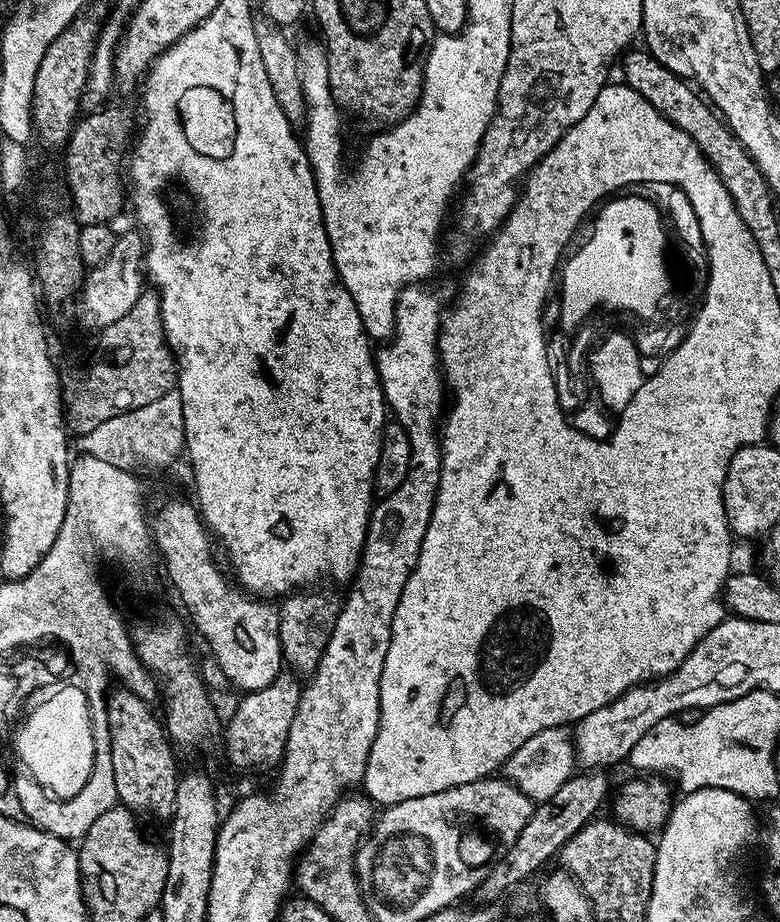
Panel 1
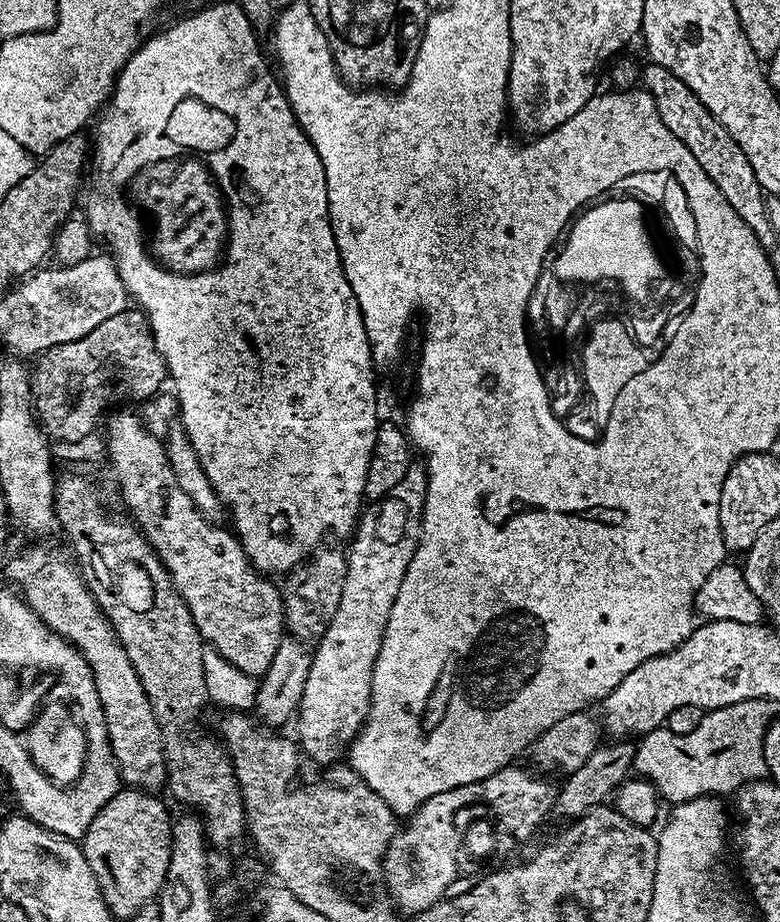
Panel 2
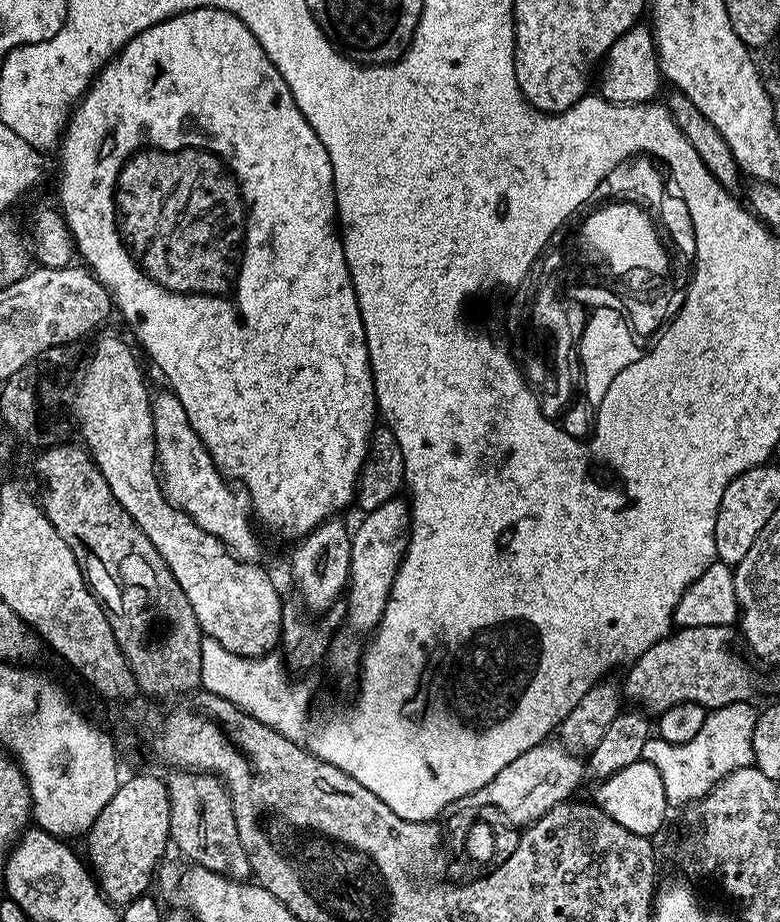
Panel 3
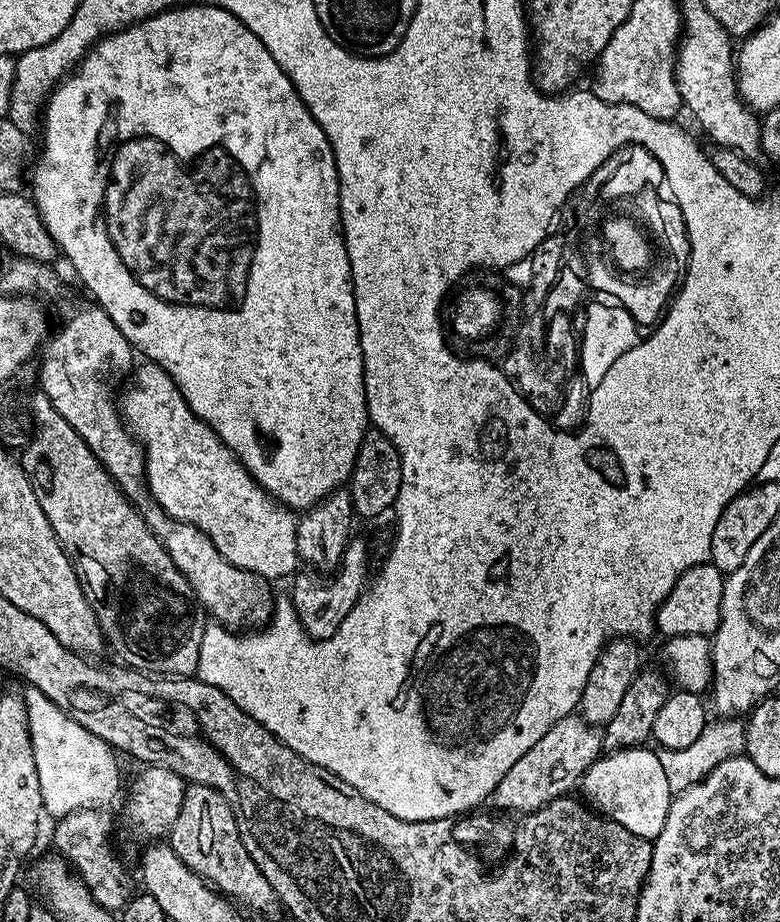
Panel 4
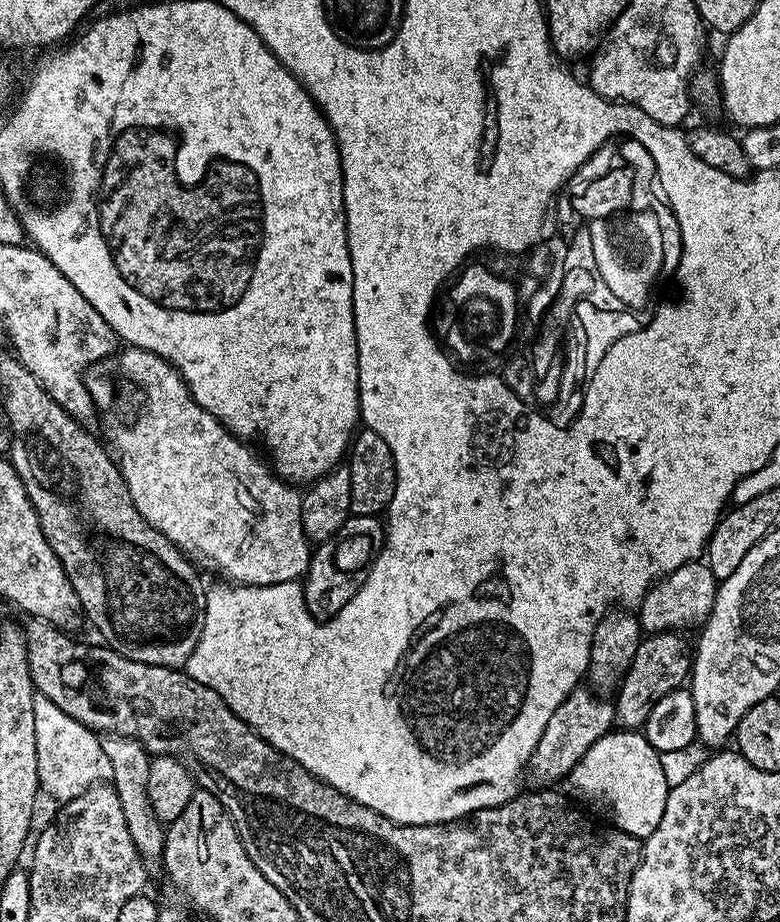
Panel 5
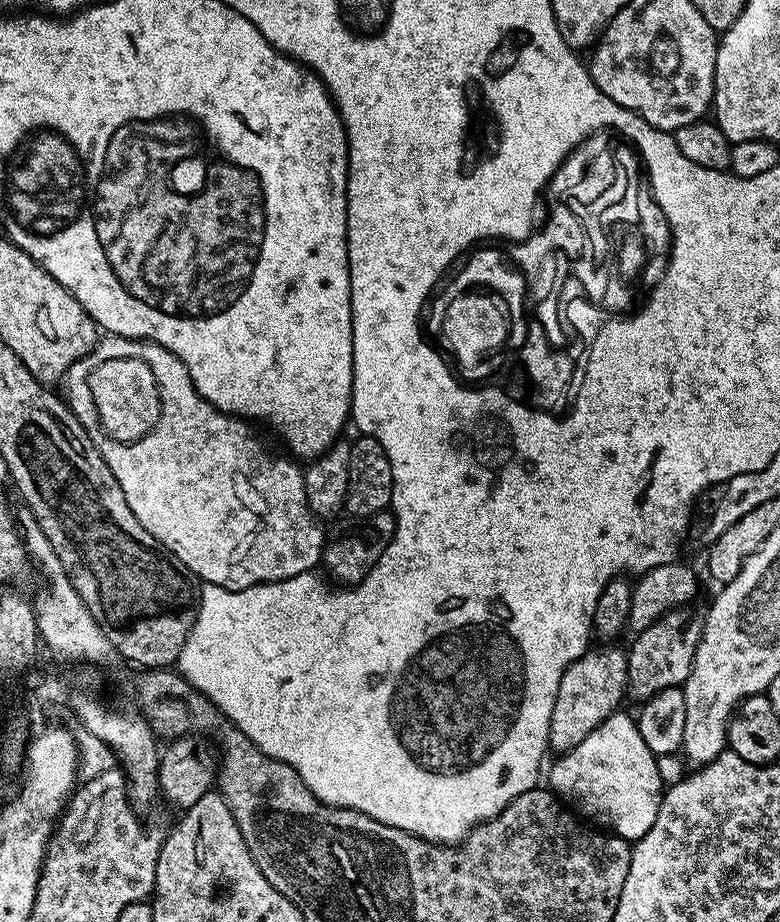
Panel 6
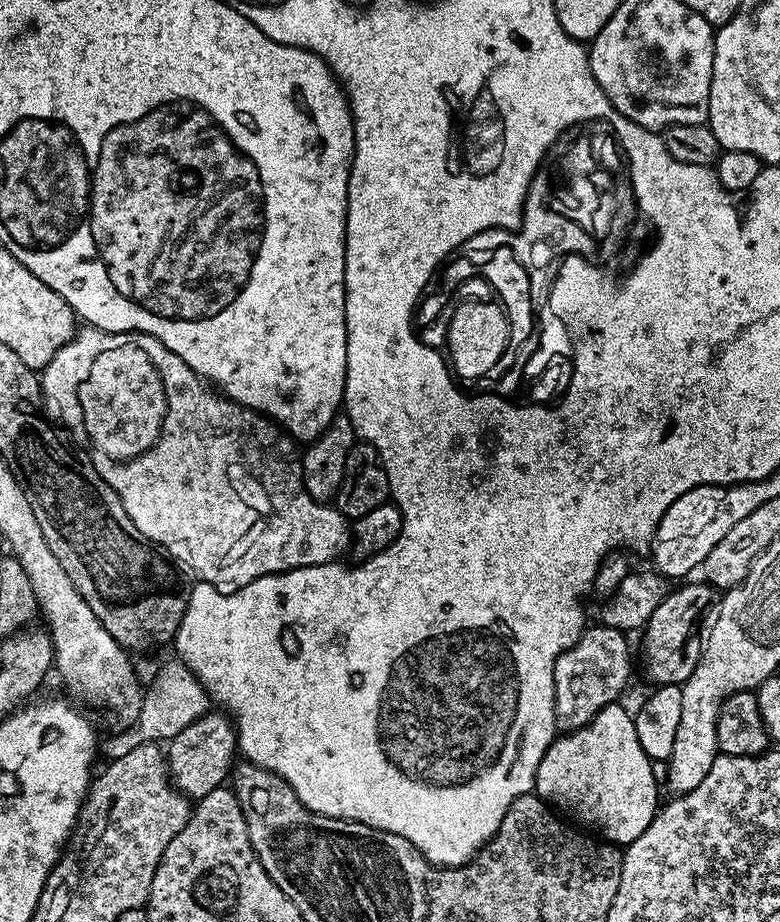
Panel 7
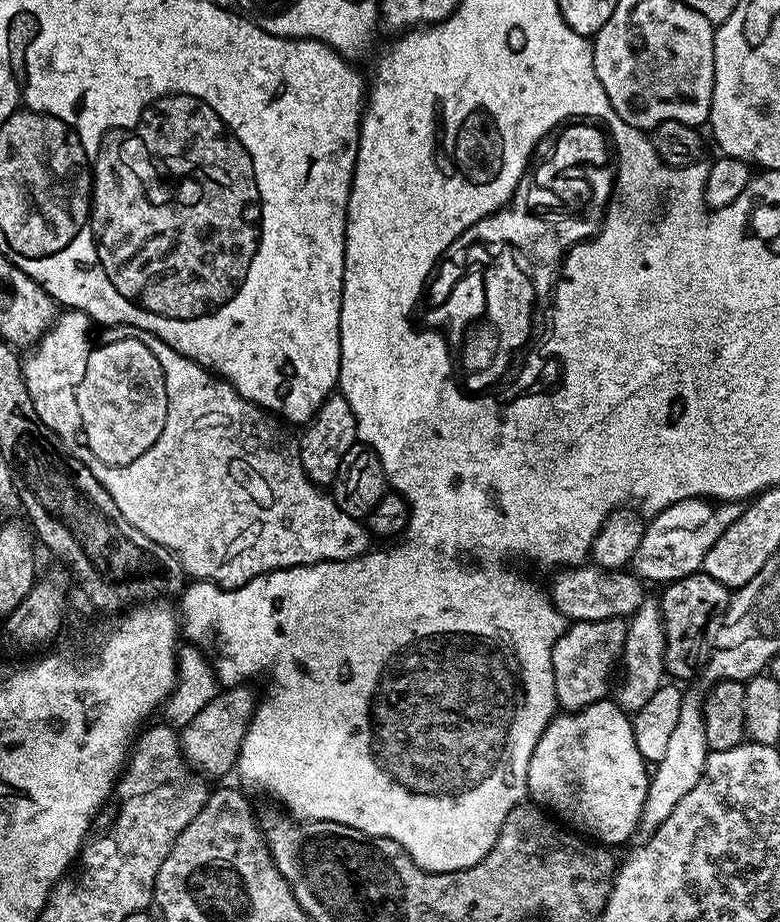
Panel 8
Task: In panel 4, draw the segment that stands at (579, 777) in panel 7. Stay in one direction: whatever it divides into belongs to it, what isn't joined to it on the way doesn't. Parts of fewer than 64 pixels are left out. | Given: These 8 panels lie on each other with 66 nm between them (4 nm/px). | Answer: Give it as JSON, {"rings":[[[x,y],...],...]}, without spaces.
{"rings":[[[617,748],[609,751],[609,760],[607,756],[596,760],[586,770],[582,789],[583,799],[601,816],[618,822],[618,826],[626,826],[630,834],[653,841],[658,834],[662,834],[662,826],[666,826],[666,814],[674,794],[670,790],[670,782],[666,782],[666,770],[662,770],[657,753],[644,751],[648,750]]]}

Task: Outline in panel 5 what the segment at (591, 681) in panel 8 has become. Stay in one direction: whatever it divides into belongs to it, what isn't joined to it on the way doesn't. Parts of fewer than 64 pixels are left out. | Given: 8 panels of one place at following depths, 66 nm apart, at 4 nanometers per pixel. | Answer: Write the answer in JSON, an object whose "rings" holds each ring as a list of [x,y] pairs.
{"rings":[[[578,686],[554,710],[538,746],[534,750],[530,761],[530,773],[537,780],[537,785],[552,786],[555,780],[563,781],[574,770],[574,766],[608,732],[613,731],[616,724],[616,710],[613,701],[601,698],[591,687]]]}

